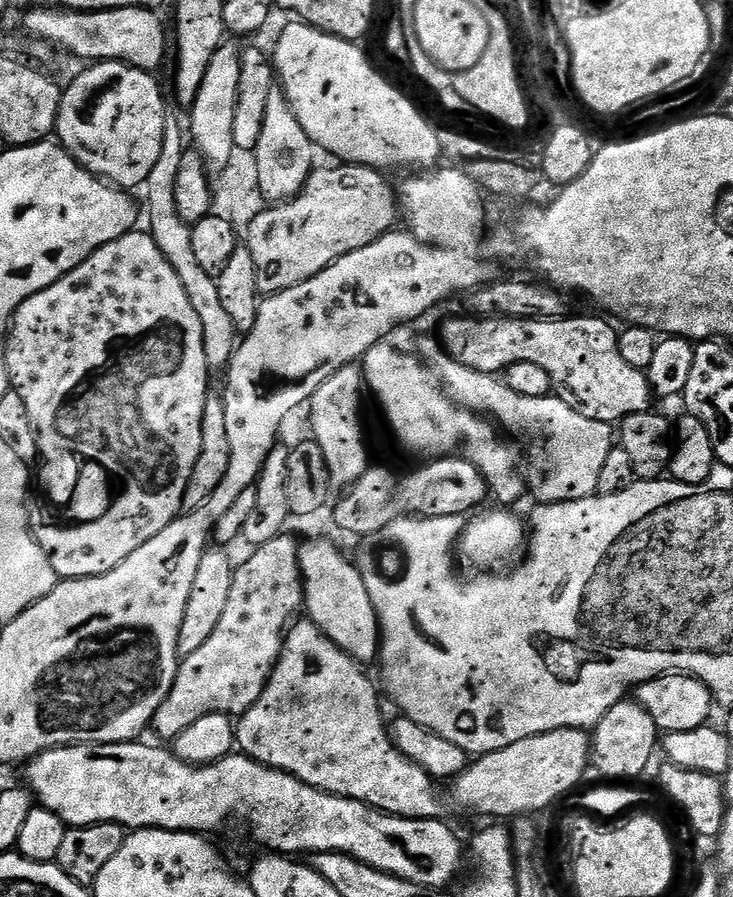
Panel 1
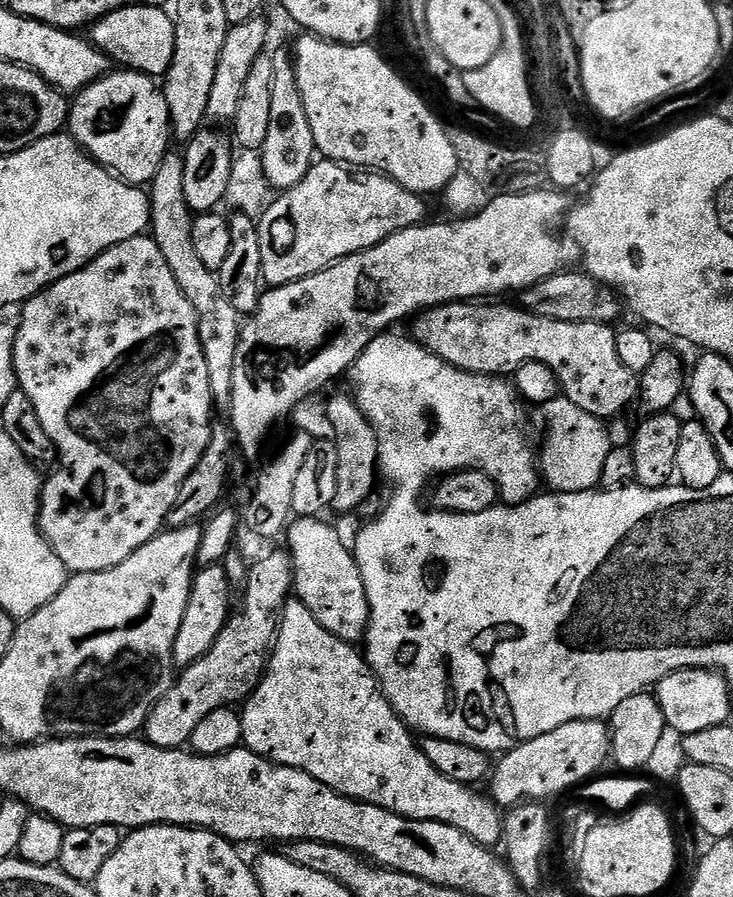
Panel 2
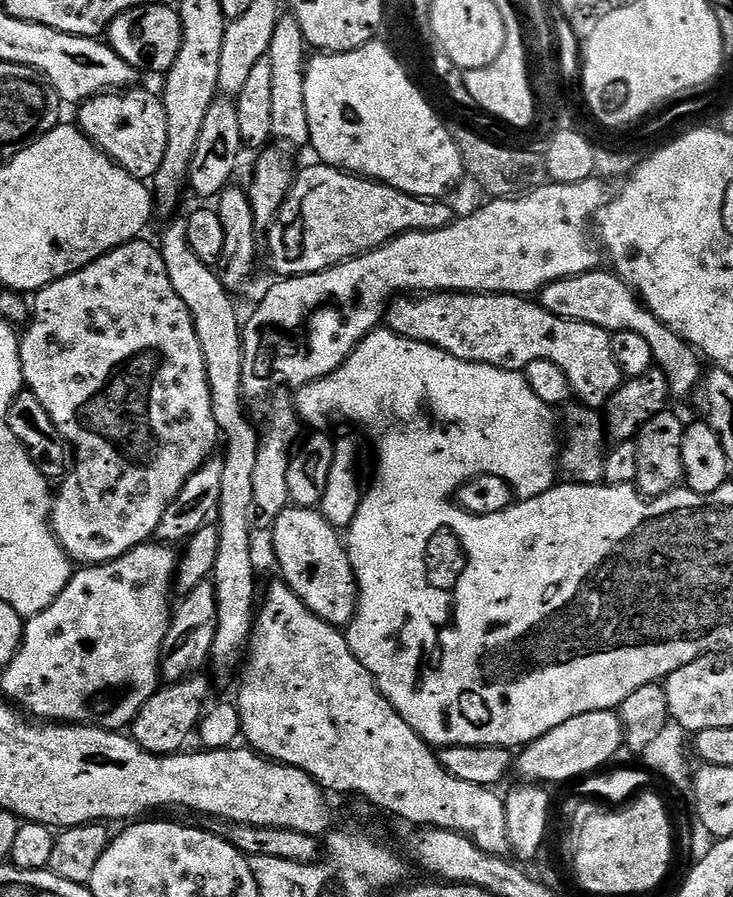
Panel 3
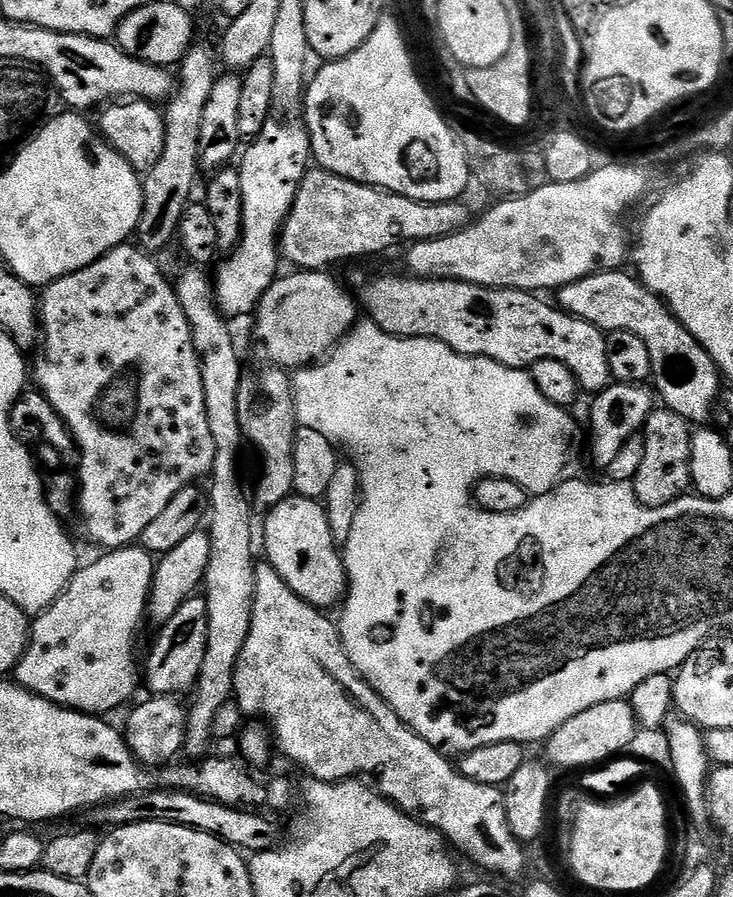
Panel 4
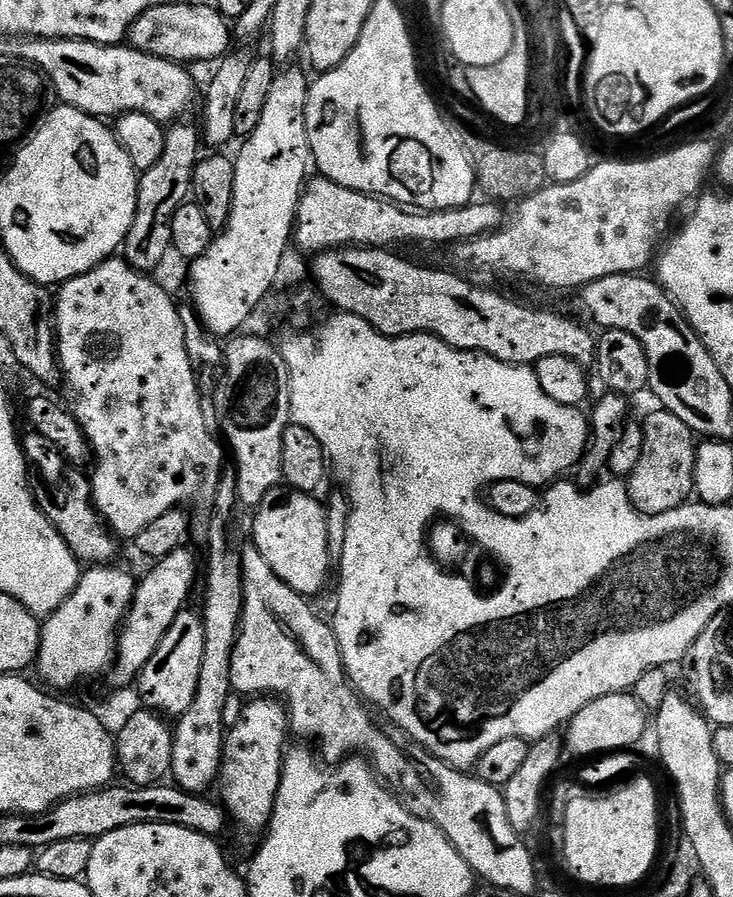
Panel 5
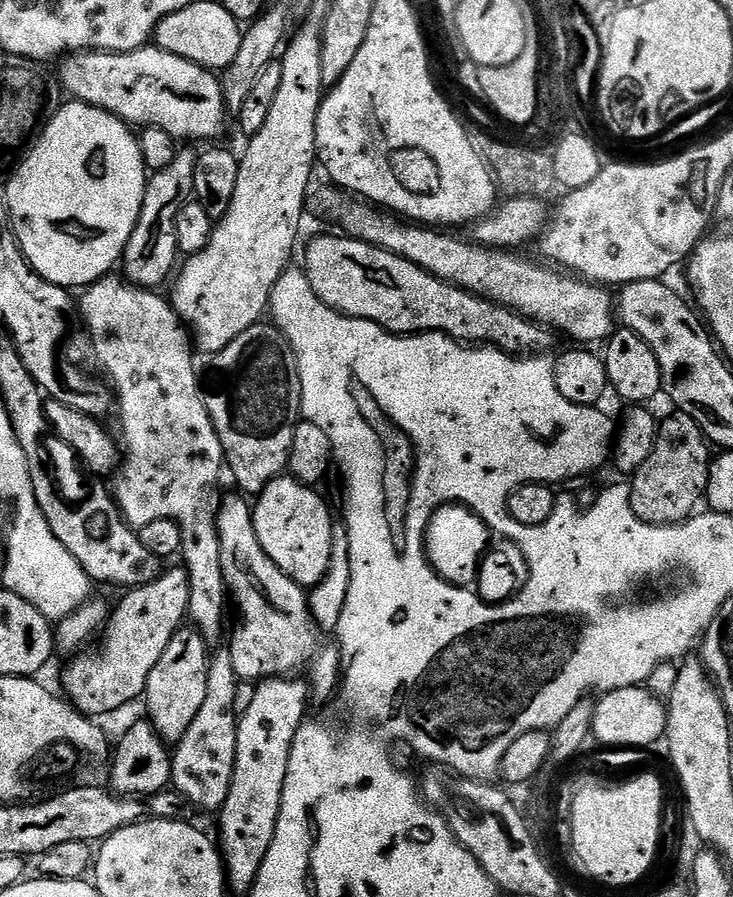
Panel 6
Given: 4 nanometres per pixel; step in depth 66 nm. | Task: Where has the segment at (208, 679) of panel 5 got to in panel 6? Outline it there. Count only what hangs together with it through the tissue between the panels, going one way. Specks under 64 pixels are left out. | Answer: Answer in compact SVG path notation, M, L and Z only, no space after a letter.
M227 651L211 657L206 678L206 696L198 714L186 726L186 732L175 741L172 757L171 787L183 794L185 801L196 808L205 808L215 813L226 802L234 768L234 746L236 745L236 721L230 704L236 698L238 677Z

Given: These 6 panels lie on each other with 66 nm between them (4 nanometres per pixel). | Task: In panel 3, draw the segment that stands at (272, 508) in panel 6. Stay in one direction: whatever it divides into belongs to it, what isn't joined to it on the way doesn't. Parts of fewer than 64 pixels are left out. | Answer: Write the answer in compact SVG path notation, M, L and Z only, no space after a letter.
M289 506L270 529L272 548L280 563L283 583L302 598L302 602L327 624L347 626L356 617L356 575L343 539L337 529L328 524L323 514L314 508Z

